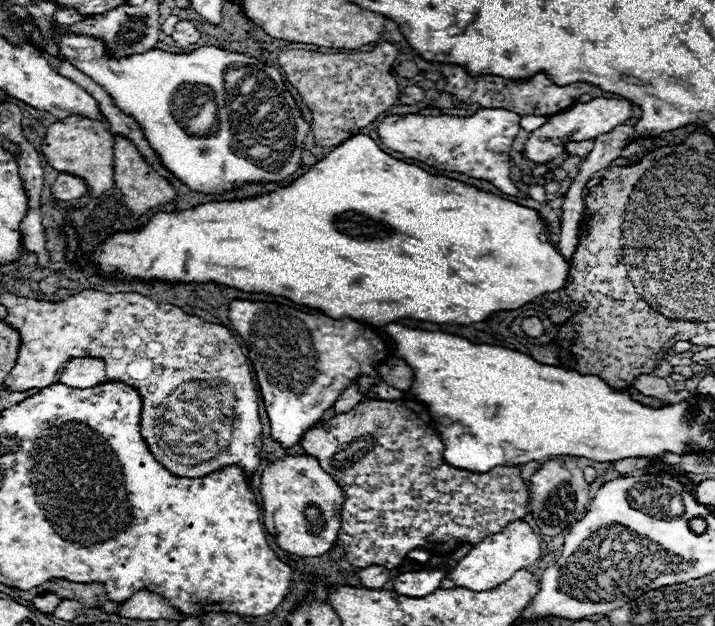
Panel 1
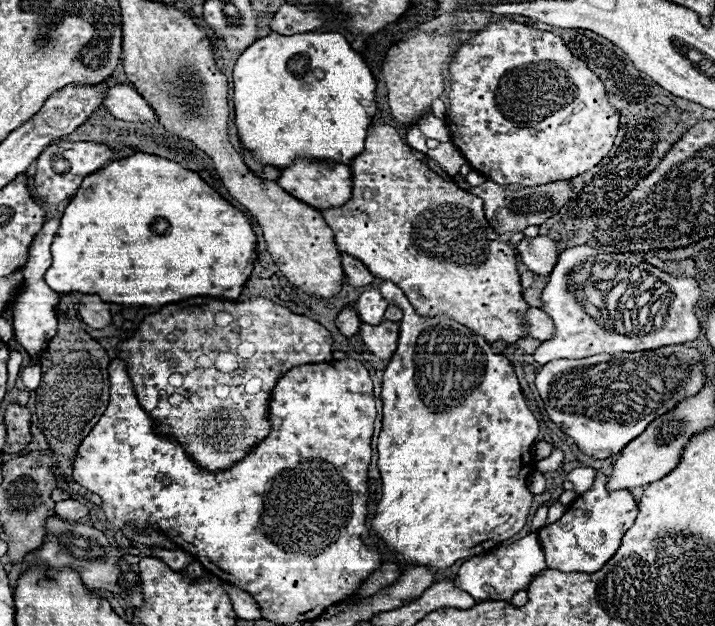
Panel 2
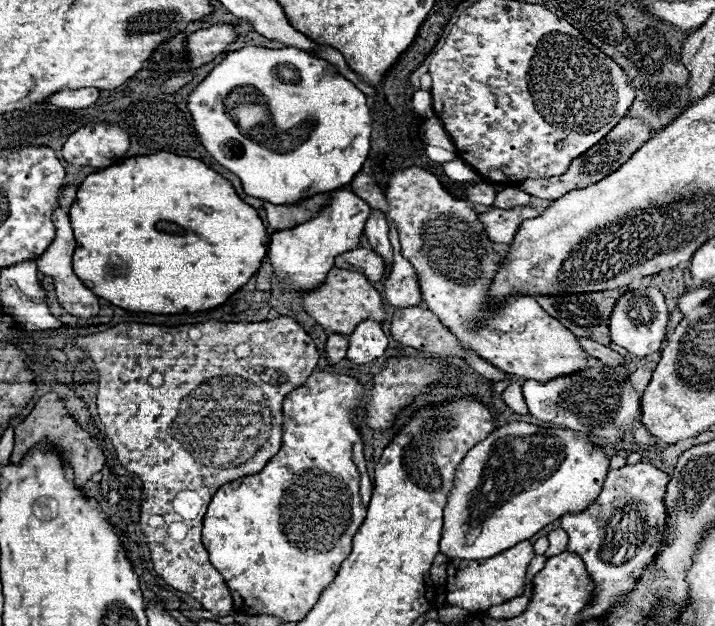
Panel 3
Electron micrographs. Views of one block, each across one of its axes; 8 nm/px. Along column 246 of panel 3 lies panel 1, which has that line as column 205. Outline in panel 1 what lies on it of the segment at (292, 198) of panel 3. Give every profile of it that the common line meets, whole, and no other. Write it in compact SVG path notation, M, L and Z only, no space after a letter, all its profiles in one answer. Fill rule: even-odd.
M64 34L58 40L58 46L60 54L66 56L82 74L90 76L110 92L110 98L120 106L120 110L124 110L124 114L138 118L144 138L158 154L162 166L196 192L224 194L224 190L228 192L244 184L278 184L288 180L302 166L302 144L310 132L310 124L304 120L294 96L286 90L280 70L262 64L258 58L216 46L200 46L188 54L172 54L152 48L144 54L110 58L102 38L84 34ZM212 126L214 134L206 134Z

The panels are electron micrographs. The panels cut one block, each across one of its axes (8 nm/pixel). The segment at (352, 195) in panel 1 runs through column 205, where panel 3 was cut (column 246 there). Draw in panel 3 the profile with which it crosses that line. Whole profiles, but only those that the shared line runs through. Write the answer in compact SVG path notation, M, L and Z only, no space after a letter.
M168 152L128 158L118 166L90 174L76 192L70 222L78 242L76 276L100 298L130 312L152 314L218 308L256 274L270 240L258 212L238 198L226 178L200 160Z

